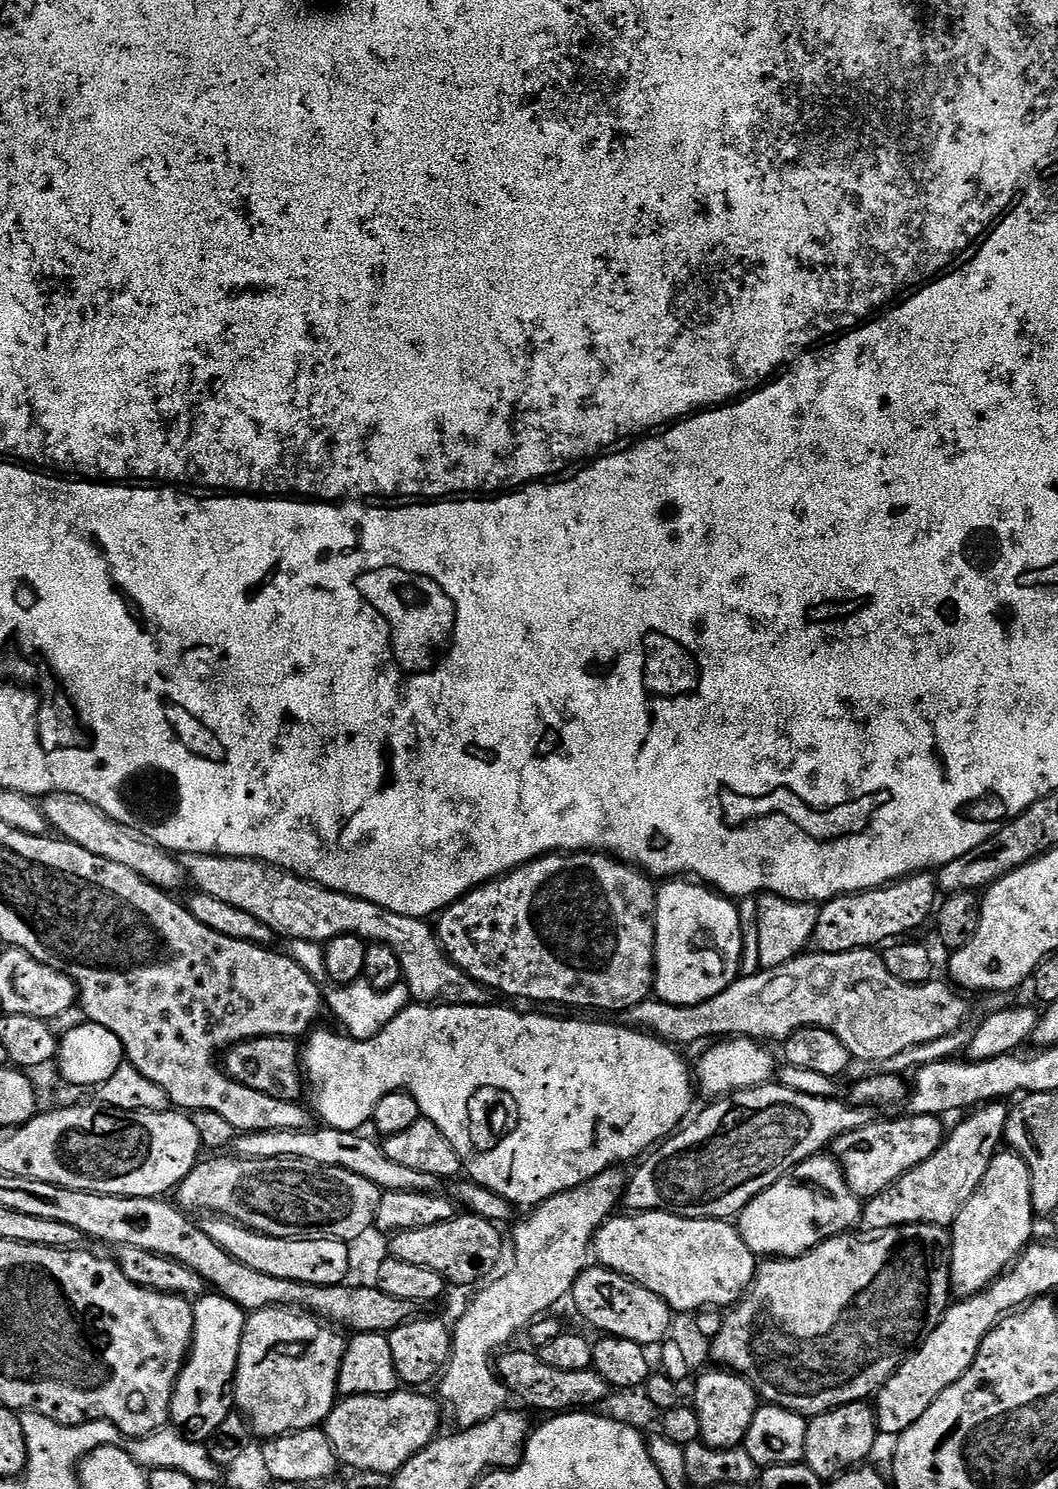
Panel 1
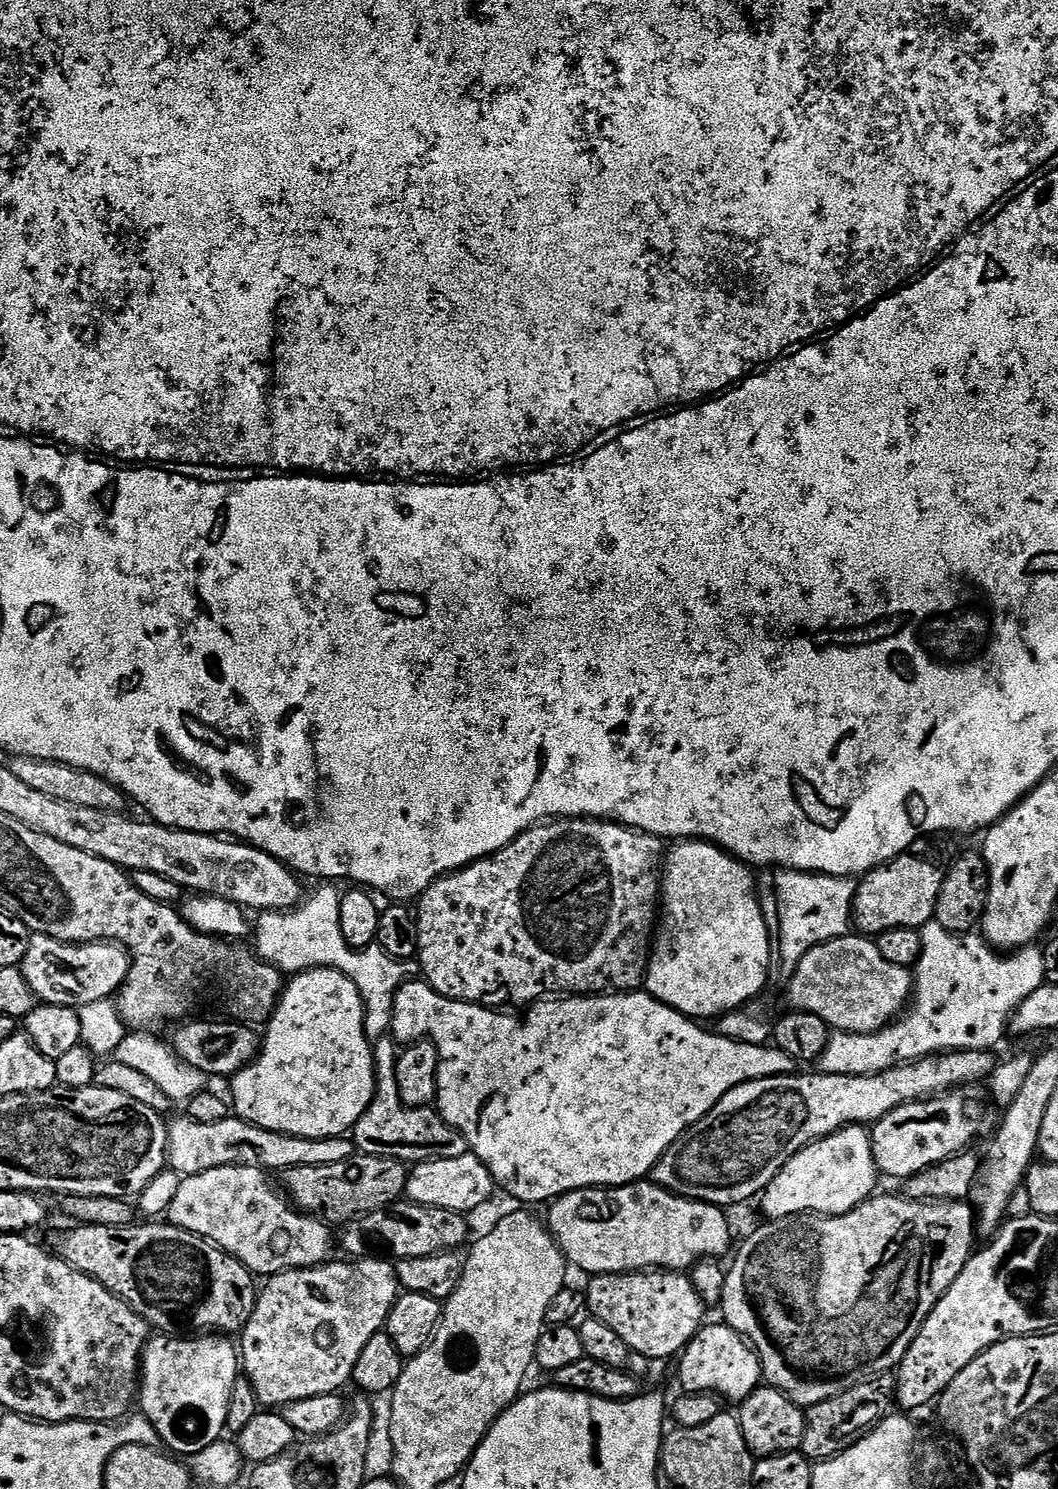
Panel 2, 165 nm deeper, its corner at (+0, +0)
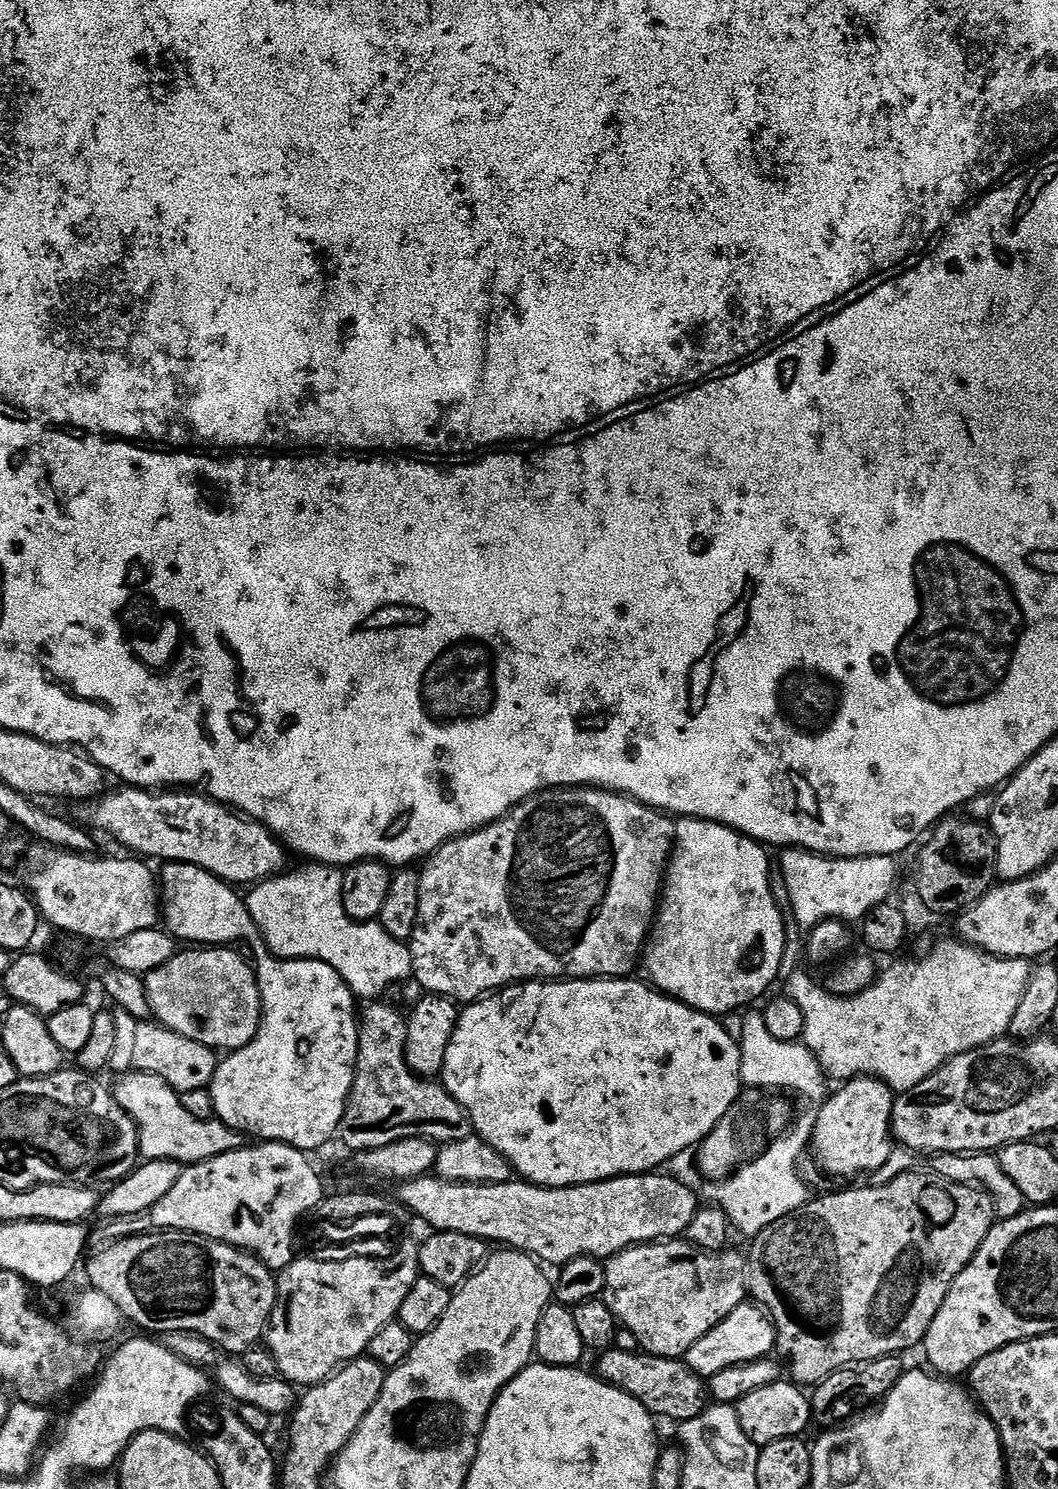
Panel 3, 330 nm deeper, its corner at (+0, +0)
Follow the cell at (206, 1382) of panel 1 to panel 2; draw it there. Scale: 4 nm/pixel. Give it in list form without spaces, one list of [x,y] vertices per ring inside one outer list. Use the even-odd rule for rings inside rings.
[[[156,1334],[144,1345],[138,1408],[155,1426],[163,1447],[177,1457],[190,1458],[225,1435],[230,1390],[234,1390],[234,1382],[242,1372],[237,1345],[228,1340],[231,1339],[220,1334],[200,1334],[195,1338]],[[183,1412],[197,1412],[200,1417],[197,1420],[176,1420]]]

